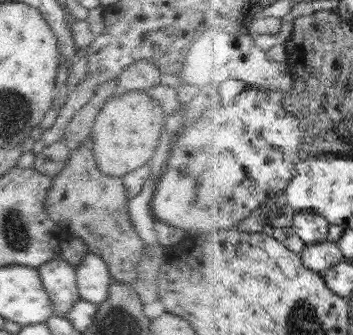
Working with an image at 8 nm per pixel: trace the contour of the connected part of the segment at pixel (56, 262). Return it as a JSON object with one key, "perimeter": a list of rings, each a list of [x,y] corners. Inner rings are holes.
{"perimeter":[[[55,258],[39,266],[41,282],[53,304],[55,315],[66,316],[80,299],[76,283],[76,267],[63,258]]]}

